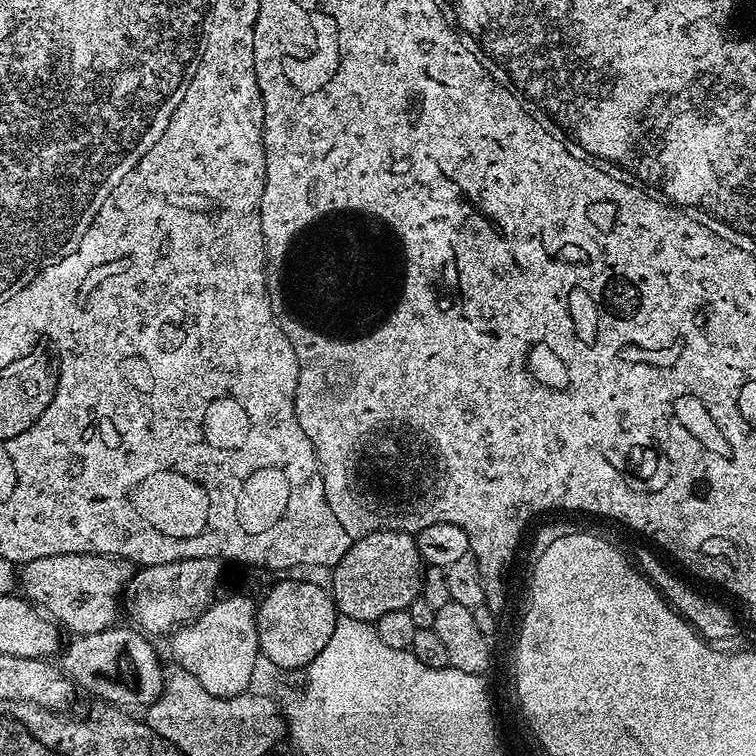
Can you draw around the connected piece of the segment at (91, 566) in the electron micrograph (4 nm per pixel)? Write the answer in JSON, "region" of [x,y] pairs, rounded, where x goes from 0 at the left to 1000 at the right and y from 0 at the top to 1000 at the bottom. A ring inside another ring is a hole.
{"region":[[[66,733],[30,747],[24,757],[24,778],[54,810],[73,820],[81,832],[91,831],[101,841],[130,839],[155,824],[153,810],[160,808],[164,774],[175,763],[177,751],[156,735],[119,733]]]}

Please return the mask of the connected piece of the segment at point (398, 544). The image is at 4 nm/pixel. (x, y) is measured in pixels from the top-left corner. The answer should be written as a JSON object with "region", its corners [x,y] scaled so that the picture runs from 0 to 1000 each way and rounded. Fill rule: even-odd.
{"region":[[[496,704],[488,709],[475,710],[455,737],[438,753],[437,762],[444,774],[438,774],[439,794],[444,799],[446,811],[458,817],[496,823],[505,812],[516,812],[516,807],[532,807],[542,802],[558,783],[558,742],[550,722],[550,710],[544,704]]]}

